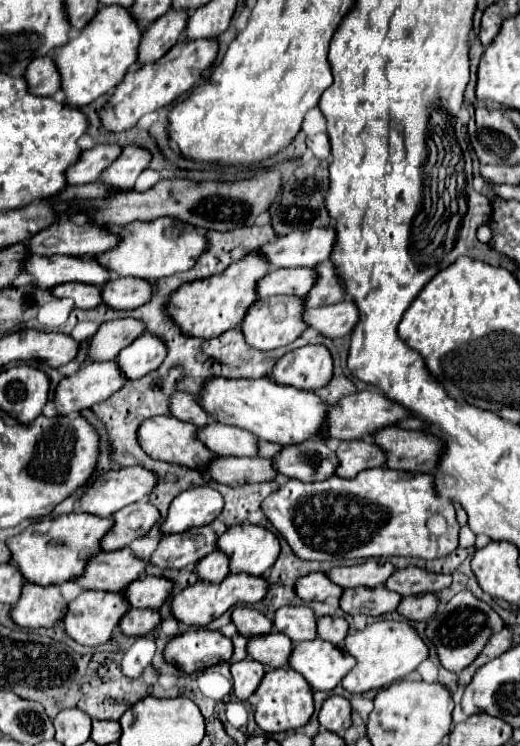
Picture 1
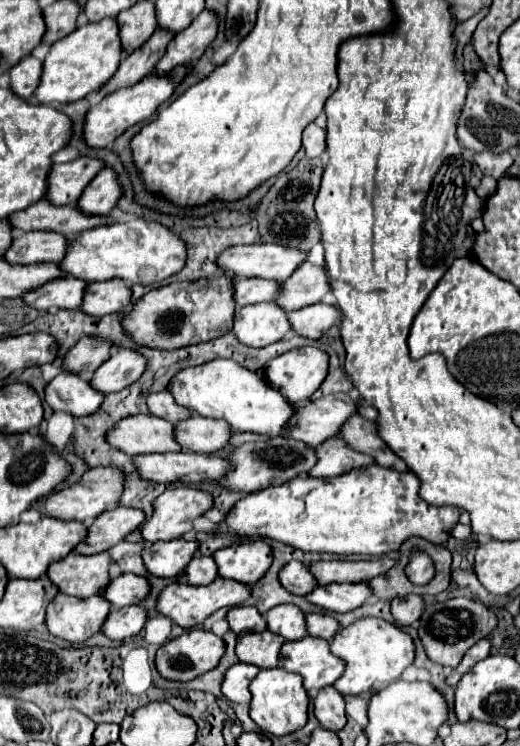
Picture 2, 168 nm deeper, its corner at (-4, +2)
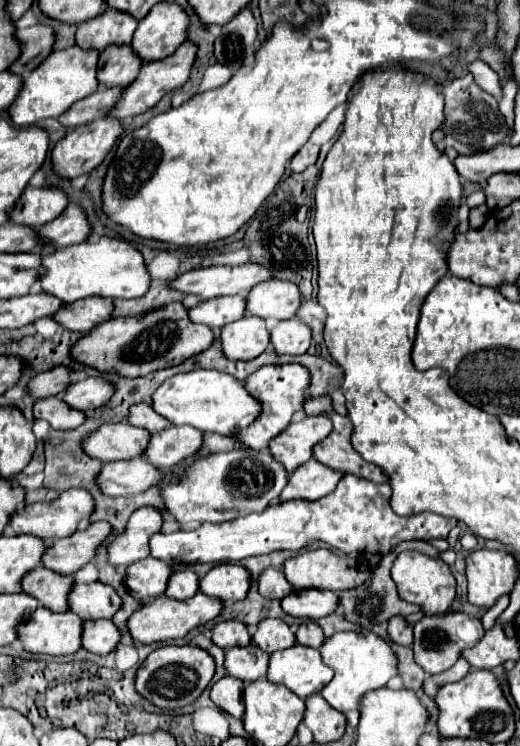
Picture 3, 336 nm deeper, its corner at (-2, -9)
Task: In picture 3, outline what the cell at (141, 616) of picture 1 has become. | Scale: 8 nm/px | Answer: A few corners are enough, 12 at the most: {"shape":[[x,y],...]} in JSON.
{"shape":[[111,619],[83,625],[81,645],[107,655],[121,643]]}

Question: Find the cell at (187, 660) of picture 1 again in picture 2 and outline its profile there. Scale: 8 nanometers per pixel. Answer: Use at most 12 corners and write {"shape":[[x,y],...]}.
{"shape":[[199,628],[155,656],[165,680],[189,682],[213,670],[225,648]]}

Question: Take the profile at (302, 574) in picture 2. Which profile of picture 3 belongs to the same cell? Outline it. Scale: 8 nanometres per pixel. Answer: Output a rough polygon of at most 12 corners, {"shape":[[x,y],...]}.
{"shape":[[267,569],[259,577],[259,593],[267,599],[291,595],[281,569]]}

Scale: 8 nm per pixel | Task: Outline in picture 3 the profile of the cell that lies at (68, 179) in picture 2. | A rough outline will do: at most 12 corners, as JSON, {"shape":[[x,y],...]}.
{"shape":[[27,187],[11,221],[41,227],[59,217],[69,195]]}

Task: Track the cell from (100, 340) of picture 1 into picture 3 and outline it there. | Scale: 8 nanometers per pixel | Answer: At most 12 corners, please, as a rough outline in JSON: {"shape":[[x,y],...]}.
{"shape":[[57,365],[29,381],[29,395],[43,399],[63,395],[71,369]]}

